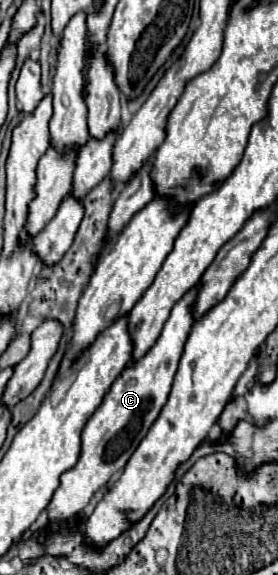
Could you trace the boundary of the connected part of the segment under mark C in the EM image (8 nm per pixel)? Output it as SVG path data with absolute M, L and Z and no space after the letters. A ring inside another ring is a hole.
M191 287L171 309L171 315L155 341L155 345L139 359L133 359L121 375L113 381L109 393L105 395L103 403L97 407L89 423L85 425L81 433L83 449L77 465L61 475L61 485L55 491L47 511L49 511L49 525L55 521L65 521L69 517L77 517L77 513L83 511L83 507L89 503L89 499L99 491L101 485L105 485L113 473L119 473L125 469L125 463L129 461L129 455L137 449L137 443L147 435L149 427L155 423L157 415L161 413L163 405L167 403L173 377L177 373L177 365L181 359L181 351L185 345L185 339L189 337L189 331L195 323L193 317L193 305L197 301L199 287Z

